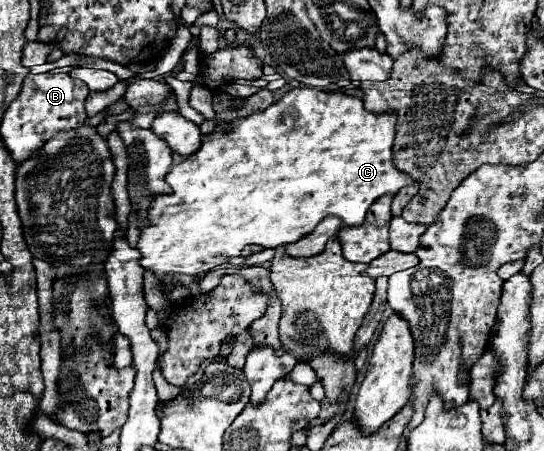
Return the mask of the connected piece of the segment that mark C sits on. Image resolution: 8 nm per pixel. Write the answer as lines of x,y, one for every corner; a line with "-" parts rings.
293,88
289,92
283,94
283,98
275,104
271,104
267,110
263,112
255,112
253,116
245,116
245,118
237,118
233,122
229,122
229,130
219,132
219,134
207,134
203,136
203,144
199,148
197,154
193,154
191,158
185,158
183,162
179,162
177,166
171,168
171,172
165,176
167,184
171,186
170,194
157,194
155,200
149,207
149,236
147,232
141,234
141,240
137,244
139,252
141,252
141,266
153,270
153,274
161,280
167,274
191,274
191,276
199,276
203,272
213,270
215,266
223,264
223,260
231,258
231,256
239,256
241,250
249,244
259,244
263,248
275,248
281,244
289,244
293,240
299,240
301,236
309,234
323,218
327,216
337,216
341,218
343,226
357,226
363,224
365,214
369,210
369,206
383,194
391,194
395,196
401,188
417,184
411,176
407,176
405,172
399,172
399,168
395,168
393,162
393,140
395,140
395,112
369,112
365,110
361,98
357,96
349,96
345,92
321,92
321,90
313,90
313,88

